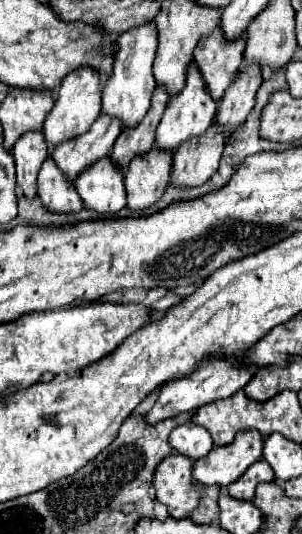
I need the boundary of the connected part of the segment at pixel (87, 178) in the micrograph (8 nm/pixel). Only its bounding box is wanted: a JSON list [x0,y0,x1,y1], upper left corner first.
[75,157,127,213]

